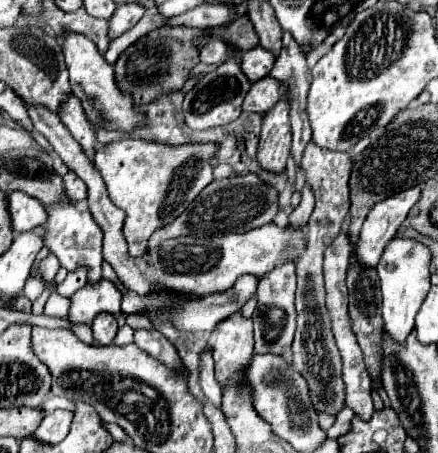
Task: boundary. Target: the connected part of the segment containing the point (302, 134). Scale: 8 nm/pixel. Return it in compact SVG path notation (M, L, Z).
M284 32L284 38L282 38L282 52L278 56L278 60L274 62L274 68L270 72L272 78L276 78L288 100L290 100L290 124L292 124L292 158L296 162L296 166L300 168L300 160L302 160L302 152L306 148L306 144L310 142L312 134L310 134L310 124L308 124L308 118L306 118L306 96L308 96L308 88L310 88L310 70L306 66L306 56L304 52L300 50L300 46L296 44L296 40L290 36L290 32Z

